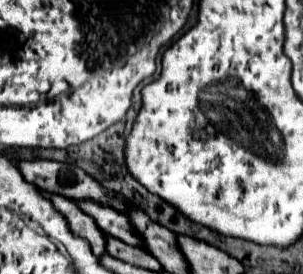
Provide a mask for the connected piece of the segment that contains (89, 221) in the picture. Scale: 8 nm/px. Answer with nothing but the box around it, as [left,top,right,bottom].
[42,193,104,257]

